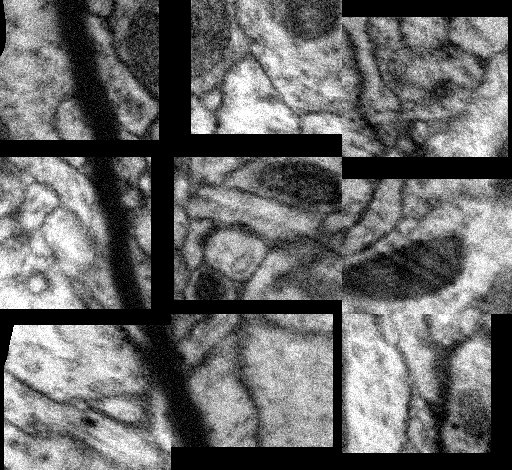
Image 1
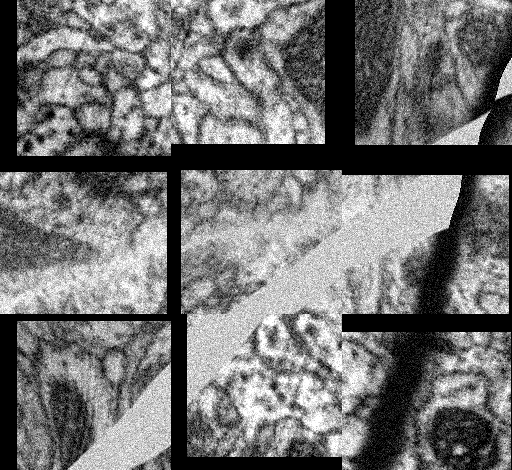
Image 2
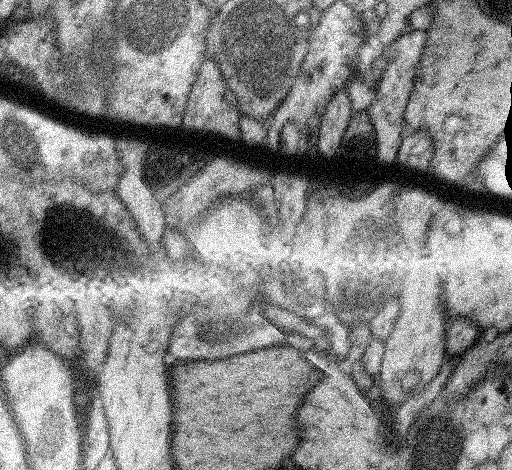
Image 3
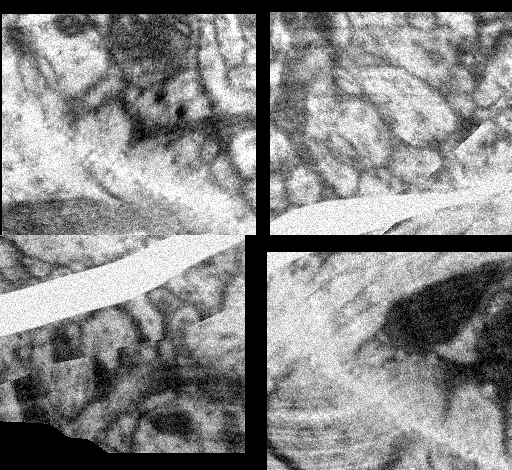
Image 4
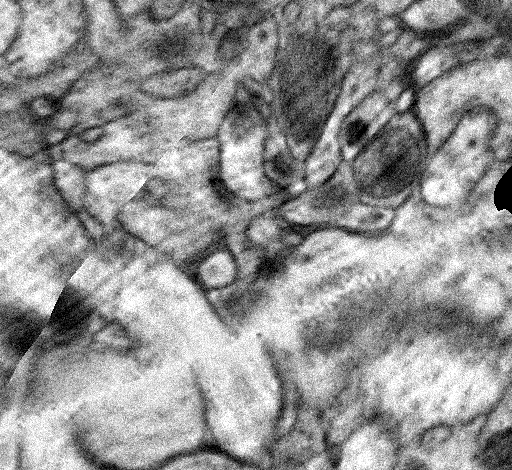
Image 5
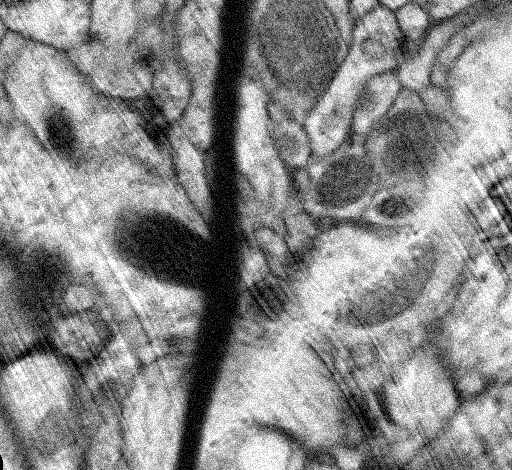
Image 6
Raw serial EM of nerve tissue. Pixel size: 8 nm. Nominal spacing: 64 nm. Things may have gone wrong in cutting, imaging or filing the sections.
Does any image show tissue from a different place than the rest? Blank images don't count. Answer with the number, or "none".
2

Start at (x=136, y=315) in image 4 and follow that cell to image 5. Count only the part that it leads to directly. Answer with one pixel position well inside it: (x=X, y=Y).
(x=338, y=433)

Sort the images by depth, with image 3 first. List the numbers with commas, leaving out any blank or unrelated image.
3, 1, 6, 5, 4

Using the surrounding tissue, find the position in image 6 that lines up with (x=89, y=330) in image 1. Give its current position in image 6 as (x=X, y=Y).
(x=484, y=292)

